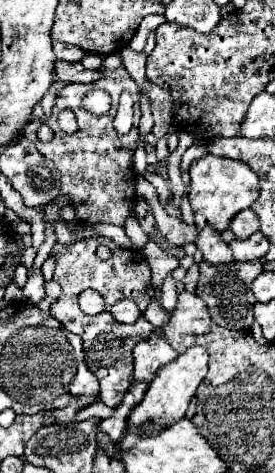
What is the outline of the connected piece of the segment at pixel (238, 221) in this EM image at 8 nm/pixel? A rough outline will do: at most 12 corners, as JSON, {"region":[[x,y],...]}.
{"region":[[253,209],[241,211],[229,227],[239,239],[259,231]]}

